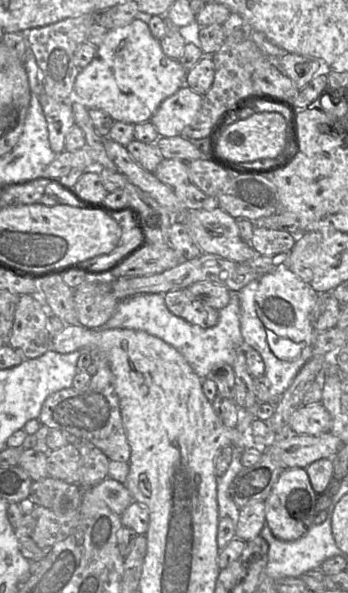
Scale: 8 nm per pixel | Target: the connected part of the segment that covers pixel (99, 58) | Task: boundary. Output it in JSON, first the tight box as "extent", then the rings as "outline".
{"extent":[73,18,188,124],"outline":[[[136,18],[125,26],[108,30],[103,43],[97,48],[96,57],[77,75],[73,88],[73,100],[87,109],[100,109],[106,112],[114,121],[131,124],[148,122],[161,102],[185,85],[188,71],[178,60],[164,54],[159,40],[152,36],[148,24]]]}

